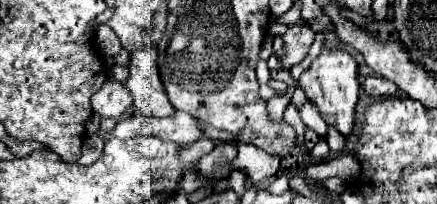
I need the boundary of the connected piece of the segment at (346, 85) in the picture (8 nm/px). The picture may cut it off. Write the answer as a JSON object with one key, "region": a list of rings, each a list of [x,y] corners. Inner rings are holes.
{"region":[[[324,46],[322,52],[312,60],[310,68],[302,72],[300,86],[304,88],[306,98],[312,100],[318,106],[322,118],[328,124],[336,126],[344,136],[352,134],[354,106],[356,106],[356,100],[358,100],[360,84],[358,84],[358,64],[356,64],[354,56],[348,50]]]}

